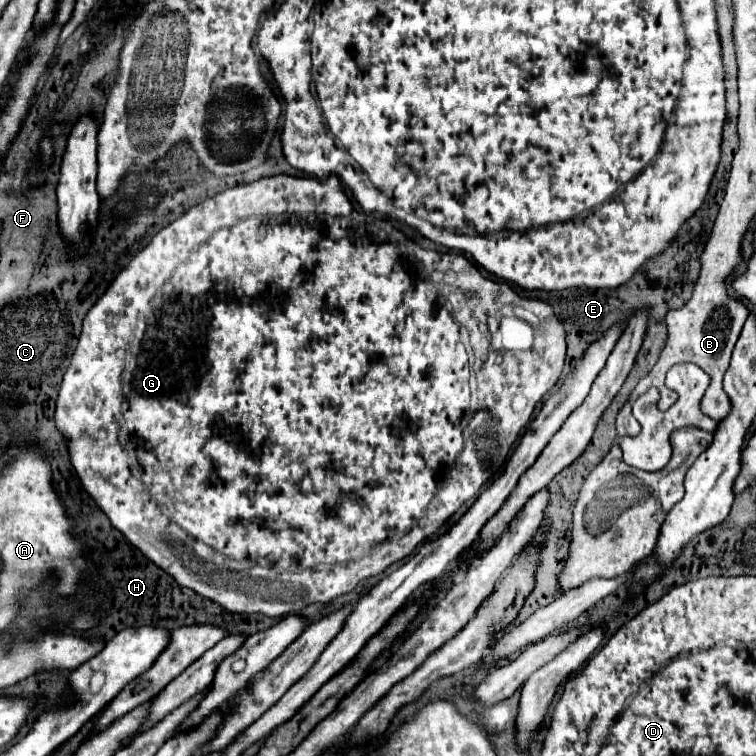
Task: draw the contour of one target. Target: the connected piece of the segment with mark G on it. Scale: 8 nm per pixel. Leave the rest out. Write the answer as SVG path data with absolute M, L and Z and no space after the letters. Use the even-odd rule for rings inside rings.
M335 175L329 179L265 177L249 185L225 189L191 207L177 221L161 229L113 279L95 307L89 309L79 345L59 389L55 427L65 437L71 465L91 499L115 529L181 587L189 587L229 611L265 613L269 617L299 613L309 603L327 603L337 595L349 593L369 577L383 573L391 563L411 555L423 539L433 535L443 521L481 491L495 465L507 459L511 445L517 441L521 429L527 427L535 405L557 383L563 371L565 331L549 303L521 297L507 283L483 277L461 253L427 251L399 233L391 223L369 221L353 207ZM513 303L537 315L539 337L529 351L505 353L503 363L495 367L490 340L479 329L479 323L485 323L487 315L501 317L503 309L511 309ZM469 333L476 333L476 340L469 340ZM493 393L499 395L497 401ZM489 449L495 453L489 461L491 465L483 461ZM201 543L213 549L211 555L199 553Z

